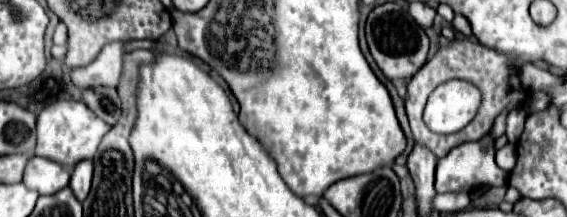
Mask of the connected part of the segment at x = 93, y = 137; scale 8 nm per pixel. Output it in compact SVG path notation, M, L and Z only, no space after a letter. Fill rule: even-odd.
M76 100L54 102L54 104L46 106L46 110L42 110L42 114L38 116L36 156L44 156L44 158L64 164L68 168L74 168L80 160L88 160L94 156L102 136L108 130L110 130L110 126L102 118L98 118L92 110L88 110L88 106L84 102L76 102Z

